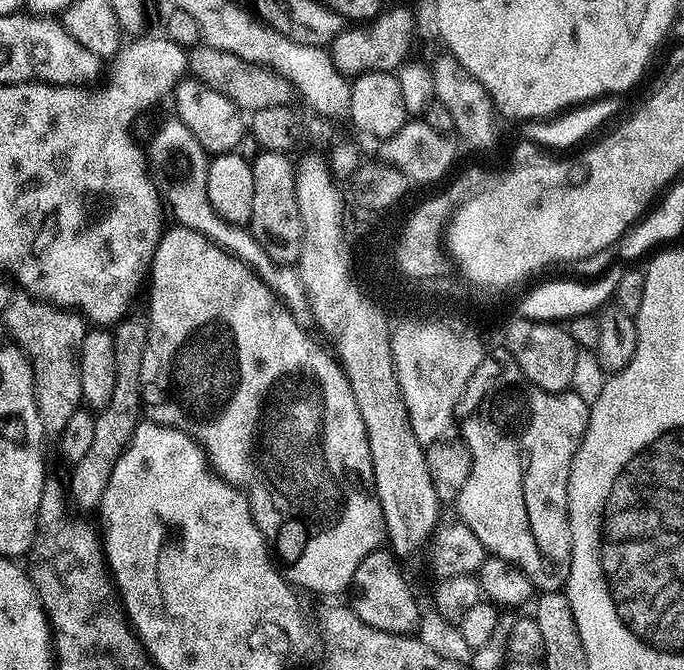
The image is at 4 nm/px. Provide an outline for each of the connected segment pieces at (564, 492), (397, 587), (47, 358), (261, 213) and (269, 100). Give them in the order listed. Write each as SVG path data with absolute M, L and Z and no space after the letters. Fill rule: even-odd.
M508 366L508 369L492 384L492 389L480 400L480 405L468 416L462 426L462 436L472 436L472 469L470 478L466 478L466 486L462 486L462 494L454 502L454 508L460 511L459 519L474 534L478 534L478 542L491 555L522 569L528 575L533 589L544 584L540 592L558 592L561 588L556 580L548 580L548 576L568 576L572 561L572 535L568 521L568 479L572 469L572 459L580 449L584 431L588 425L590 406L578 398L570 390L567 392L547 392L531 384L520 373L519 368ZM492 436L528 436L528 452L532 452L532 464L528 464L528 516L532 516L532 532L536 532L536 540L540 540L540 548L544 548L544 556L552 560L556 568L544 568L544 560L540 560L540 552L536 552L536 544L532 544L532 536L528 536L528 520L524 520L524 500L520 500L520 472L508 464L504 472L496 468L492 472Z
M377 550L366 554L354 570L350 589L350 607L356 611L358 618L366 626L374 626L374 630L386 630L390 634L407 636L417 631L420 624L420 604L400 569L401 561L391 551Z
M23 290L13 295L2 314L2 320L8 335L24 352L24 357L32 367L36 405L45 433L59 434L70 419L70 414L74 414L82 404L80 351L86 321L83 316L71 310L47 304L45 300L37 300Z
M260 150L250 162L254 174L254 210L250 210L247 227L273 262L292 266L300 257L302 224L298 214L294 164L288 159L282 152Z
M205 43L189 47L187 53L191 79L202 82L210 90L218 90L218 94L230 98L230 102L234 102L234 106L245 114L266 110L266 106L288 104L290 98L294 96L290 81L270 68L263 68L261 64L246 62L246 58L238 58L238 54L226 54L226 50L214 50Z

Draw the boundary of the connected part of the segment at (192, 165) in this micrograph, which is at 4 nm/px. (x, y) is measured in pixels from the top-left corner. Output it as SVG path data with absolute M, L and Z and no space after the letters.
M169 118L165 124L163 121L157 127L147 141L146 155L148 172L160 191L161 201L168 205L171 217L173 214L181 227L202 233L214 242L220 238L225 220L210 206L209 195L206 194L206 174L210 158L205 149L199 146L194 134L191 134L180 120Z

